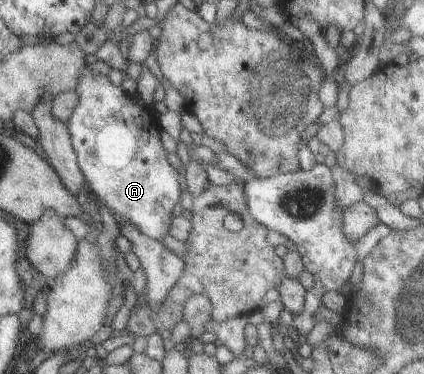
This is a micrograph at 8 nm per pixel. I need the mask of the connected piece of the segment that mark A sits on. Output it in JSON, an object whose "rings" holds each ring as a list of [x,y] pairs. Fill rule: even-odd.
{"rings":[[[89,67],[78,77],[75,91],[78,93],[78,103],[65,125],[77,167],[85,180],[85,188],[93,199],[102,202],[112,213],[116,225],[130,223],[138,233],[159,240],[168,234],[171,212],[180,200],[181,186],[178,171],[168,163],[167,152],[160,143],[160,126],[154,116],[155,111],[140,104],[136,93],[129,95],[120,86],[112,85],[106,76],[92,73]]]}

